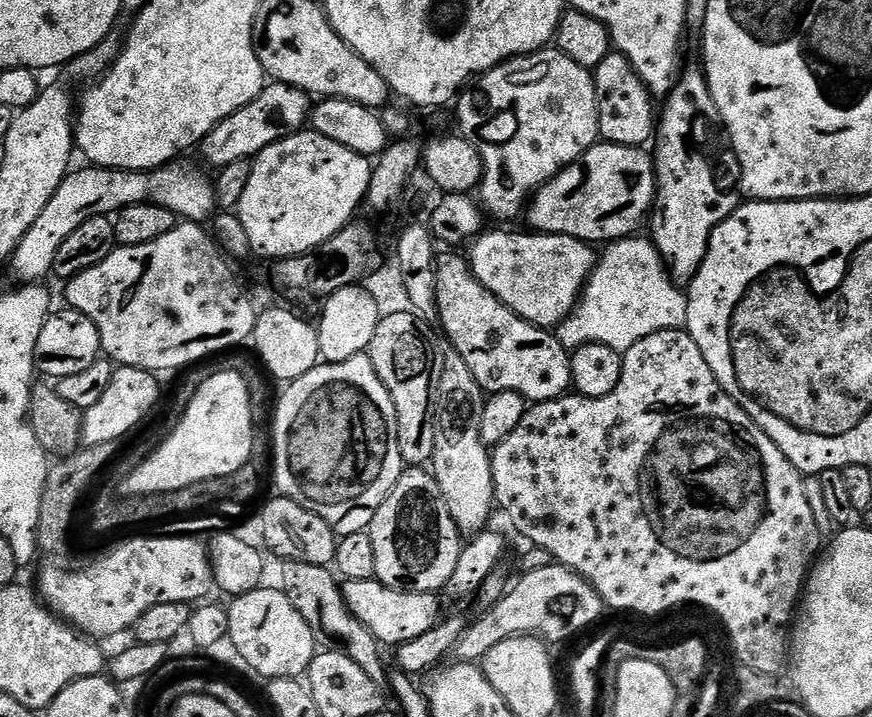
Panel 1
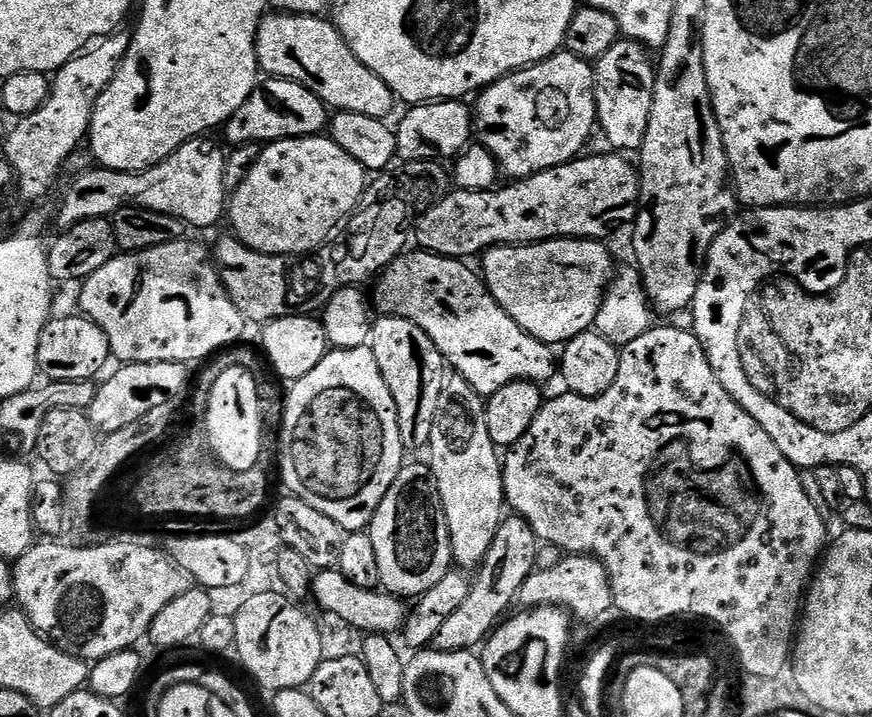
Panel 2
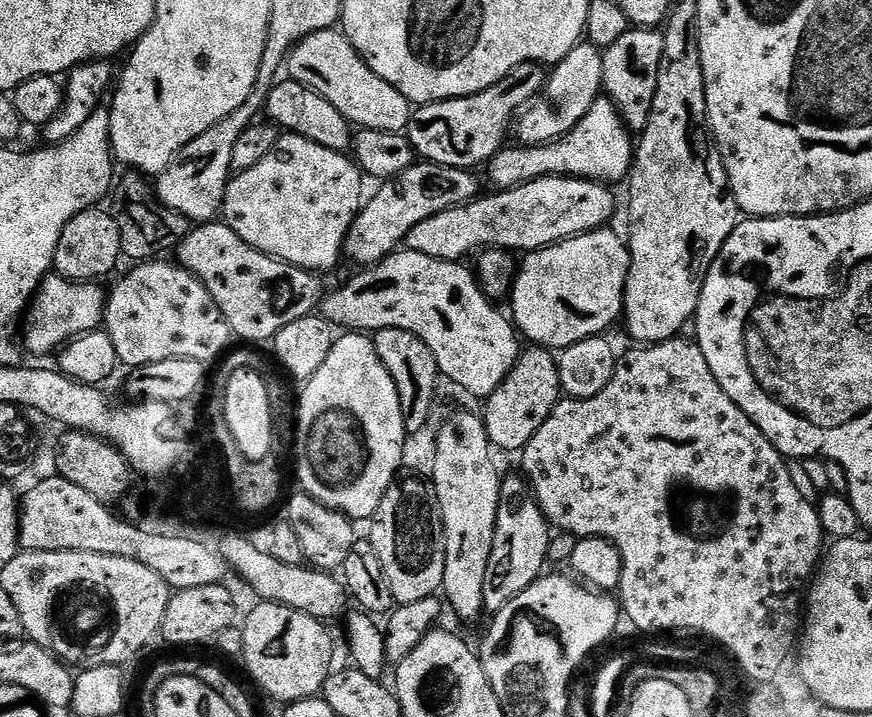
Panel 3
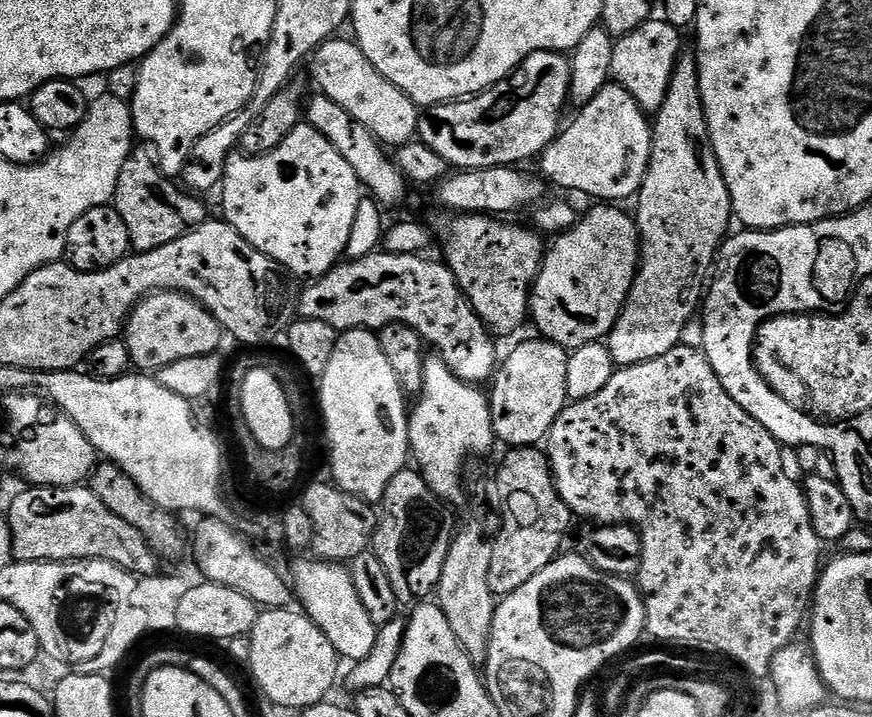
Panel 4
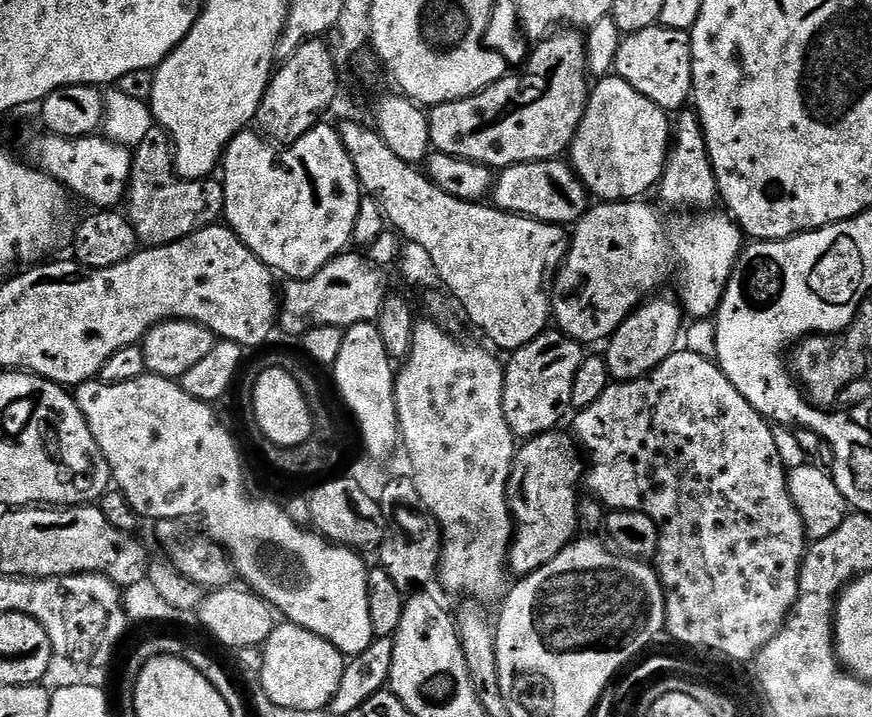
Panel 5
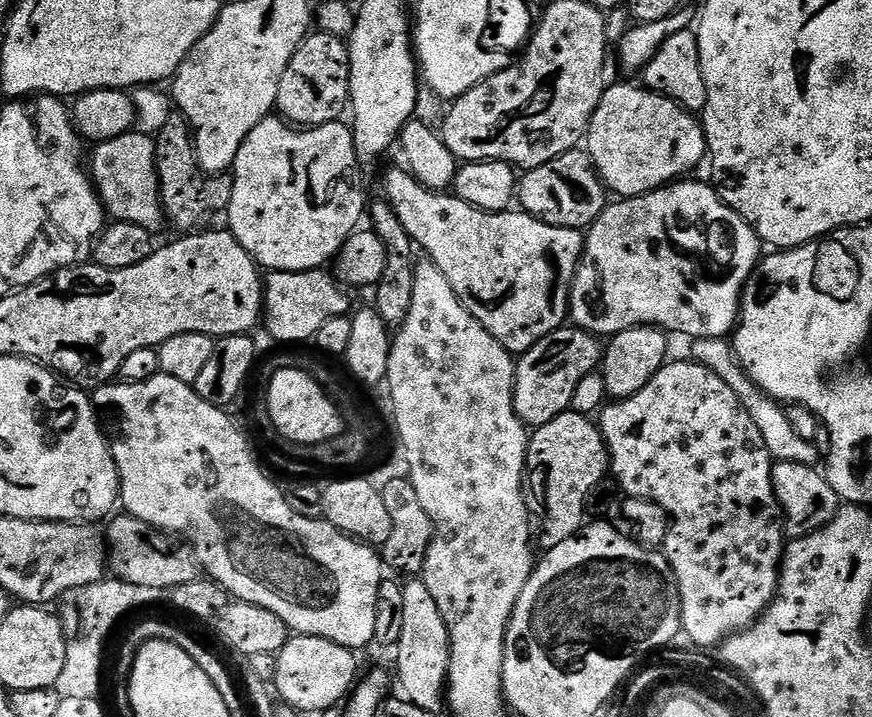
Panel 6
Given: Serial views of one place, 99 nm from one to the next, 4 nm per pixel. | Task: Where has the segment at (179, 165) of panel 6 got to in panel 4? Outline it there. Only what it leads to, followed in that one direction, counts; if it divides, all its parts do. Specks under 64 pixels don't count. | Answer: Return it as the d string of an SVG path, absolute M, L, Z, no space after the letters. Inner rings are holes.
M134 150L126 158L126 166L122 166L122 174L118 174L114 201L118 214L122 214L122 222L126 222L126 230L130 230L130 242L136 252L158 250L163 244L174 242L192 232L210 216L199 195L185 190L165 176L153 153L144 151Z

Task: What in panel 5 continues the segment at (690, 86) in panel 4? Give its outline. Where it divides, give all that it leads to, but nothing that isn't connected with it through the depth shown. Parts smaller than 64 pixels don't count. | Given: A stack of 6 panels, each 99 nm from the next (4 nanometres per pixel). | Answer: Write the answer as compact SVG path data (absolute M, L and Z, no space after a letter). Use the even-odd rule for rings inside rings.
M684 110L675 117L672 143L668 149L664 173L660 176L659 192L672 210L708 210L715 205L712 203L717 203L718 193L714 170L706 150L700 118L695 111ZM649 298L635 308L606 341L608 352L603 353L609 377L613 381L637 380L653 372L672 352L677 351L682 340L682 308L675 299L656 300Z

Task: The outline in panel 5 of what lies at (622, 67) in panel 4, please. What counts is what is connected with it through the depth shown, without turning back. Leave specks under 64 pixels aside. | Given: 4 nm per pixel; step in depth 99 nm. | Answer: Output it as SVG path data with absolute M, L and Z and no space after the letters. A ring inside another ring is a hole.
M663 26L627 33L618 46L614 72L662 111L679 113L692 99L691 35L682 29Z

